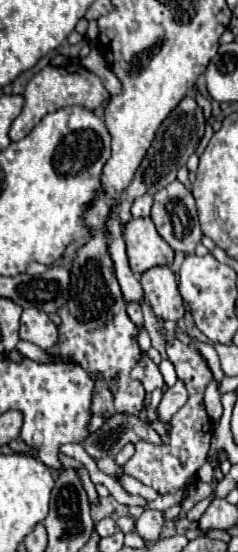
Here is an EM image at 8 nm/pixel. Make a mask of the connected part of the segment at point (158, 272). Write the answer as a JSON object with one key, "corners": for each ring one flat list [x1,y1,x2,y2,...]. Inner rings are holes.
{"corners":[[151,267,141,275,145,301,153,307,153,313,163,321,179,321,185,315,183,299,177,291,175,273,169,267]]}

